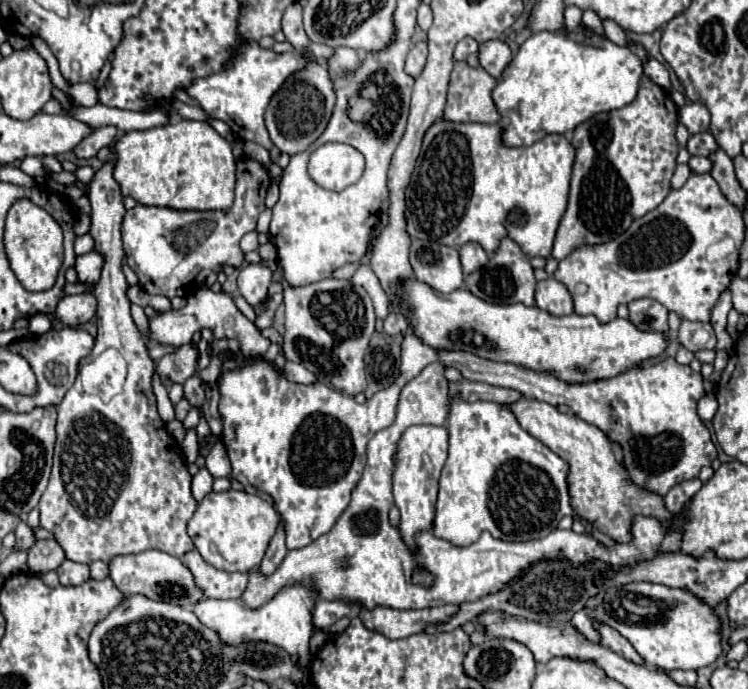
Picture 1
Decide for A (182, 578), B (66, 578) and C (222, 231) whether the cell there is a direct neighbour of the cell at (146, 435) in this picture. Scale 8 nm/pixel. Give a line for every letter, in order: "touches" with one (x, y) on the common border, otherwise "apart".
A: touches (146, 550)
B: touches (76, 561)
C: touches (121, 236)

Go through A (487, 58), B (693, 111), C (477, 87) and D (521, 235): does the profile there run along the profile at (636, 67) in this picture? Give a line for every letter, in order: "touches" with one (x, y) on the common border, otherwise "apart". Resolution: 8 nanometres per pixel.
A: touches (506, 65)
B: apart
C: touches (494, 102)
D: touches (526, 145)

